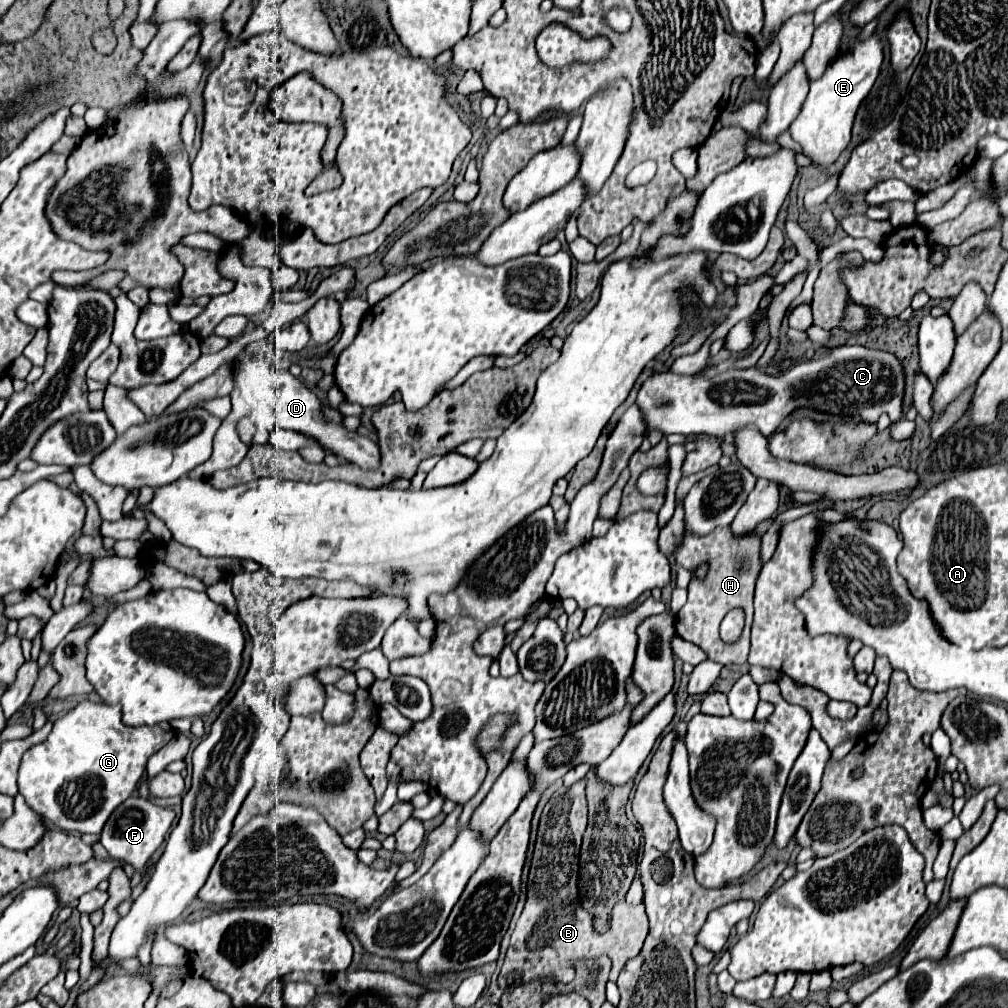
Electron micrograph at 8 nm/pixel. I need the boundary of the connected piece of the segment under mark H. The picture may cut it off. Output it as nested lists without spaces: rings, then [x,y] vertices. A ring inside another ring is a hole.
[[[716,528],[714,532],[706,536],[694,536],[692,532],[684,532],[684,538],[680,546],[676,548],[676,564],[694,572],[698,564],[706,564],[708,572],[704,578],[692,578],[688,584],[688,602],[680,608],[676,614],[676,636],[696,644],[702,648],[710,660],[720,662],[720,664],[744,664],[748,658],[750,650],[750,624],[752,624],[752,600],[754,600],[754,584],[756,578],[762,570],[762,560],[760,560],[760,536],[754,536],[754,532],[746,532],[744,536],[734,536],[732,528]],[[742,608],[744,610],[744,630],[742,636],[732,642],[724,644],[720,640],[718,628],[722,618],[734,610]]]

